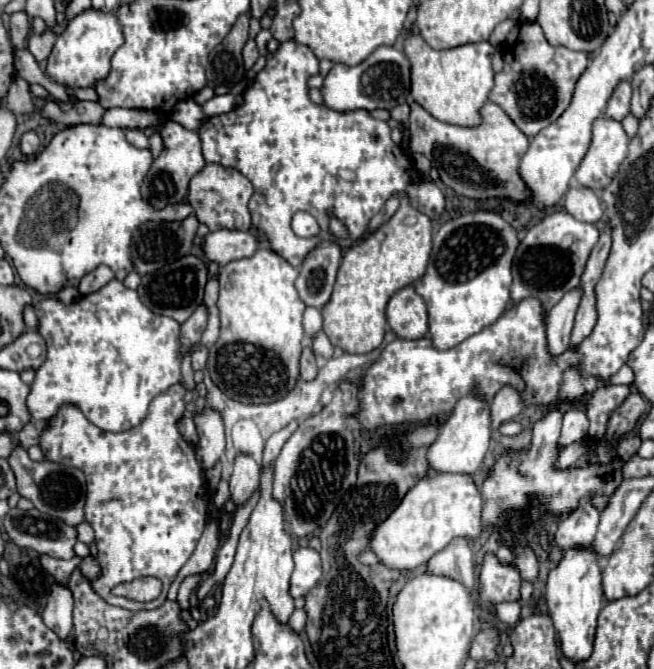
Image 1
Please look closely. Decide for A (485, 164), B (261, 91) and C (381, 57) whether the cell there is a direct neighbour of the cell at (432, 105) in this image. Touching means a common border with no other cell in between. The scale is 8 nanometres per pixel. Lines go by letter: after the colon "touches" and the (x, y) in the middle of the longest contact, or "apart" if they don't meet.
A: touches (445, 121)
B: apart
C: touches (409, 70)

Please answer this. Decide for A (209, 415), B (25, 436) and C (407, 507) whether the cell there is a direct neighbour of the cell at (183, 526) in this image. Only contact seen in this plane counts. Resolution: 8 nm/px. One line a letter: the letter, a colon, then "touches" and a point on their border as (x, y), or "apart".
A: touches (198, 458)
B: touches (39, 434)
C: apart

